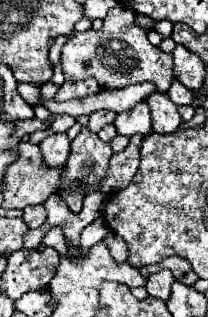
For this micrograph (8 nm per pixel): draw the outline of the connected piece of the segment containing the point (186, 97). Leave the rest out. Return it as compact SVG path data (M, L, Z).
M174 81L172 87L168 89L168 97L176 103L176 105L190 105L192 103L192 91L186 89L180 81Z

